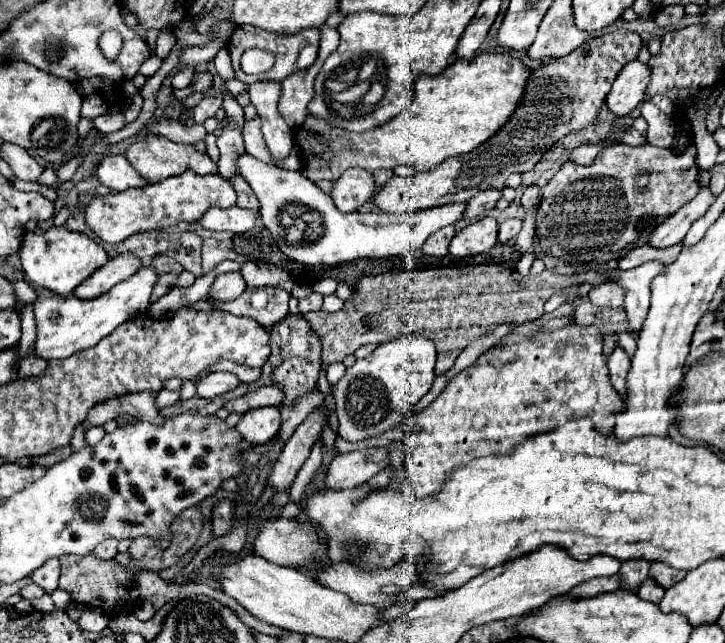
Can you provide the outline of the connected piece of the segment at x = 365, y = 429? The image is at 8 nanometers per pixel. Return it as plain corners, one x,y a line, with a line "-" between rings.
420,335
382,343
366,359
358,359
350,369
346,369
344,377
330,387
338,415
338,435
346,441
362,441
382,435
402,423
416,403
430,391
436,377
434,363
434,343

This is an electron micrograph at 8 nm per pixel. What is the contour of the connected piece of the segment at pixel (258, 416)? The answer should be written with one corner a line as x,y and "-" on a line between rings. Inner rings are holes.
260,407
246,411
238,425
238,433
252,445
264,445
276,437
280,429
280,411
278,407

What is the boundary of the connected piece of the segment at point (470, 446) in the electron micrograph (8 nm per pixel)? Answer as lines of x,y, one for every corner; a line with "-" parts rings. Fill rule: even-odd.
576,323
560,331
542,331
532,337
504,337
488,347
470,367
450,377
444,391
422,411
410,415
406,425
406,475
416,497
430,495
446,483
448,471
490,453
508,453
524,437
538,431
558,427
560,423
590,417
600,433
612,433
616,413
622,409
622,399
608,381
608,367
602,353
602,333
598,327
580,327

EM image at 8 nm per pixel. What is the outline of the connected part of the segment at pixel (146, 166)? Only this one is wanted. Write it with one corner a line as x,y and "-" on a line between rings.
148,135
136,143
130,145
130,149
126,151
128,161
138,169
138,173
148,181
148,183
158,183
162,179
180,175
184,171
196,171
200,175
212,175
218,173
216,163
210,159
208,153
200,153
194,145
184,145
184,143
172,143
164,137
158,135

